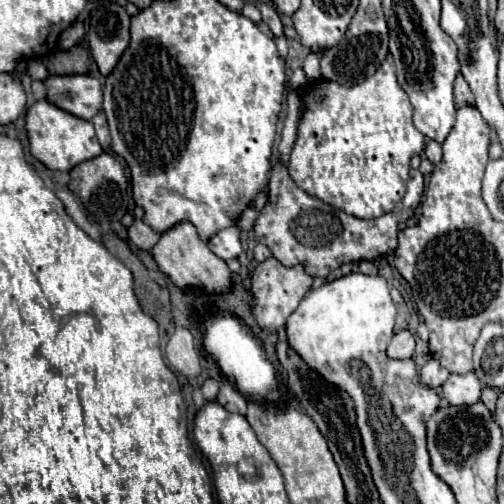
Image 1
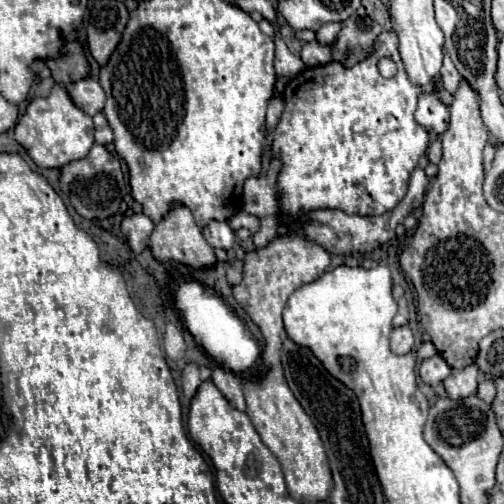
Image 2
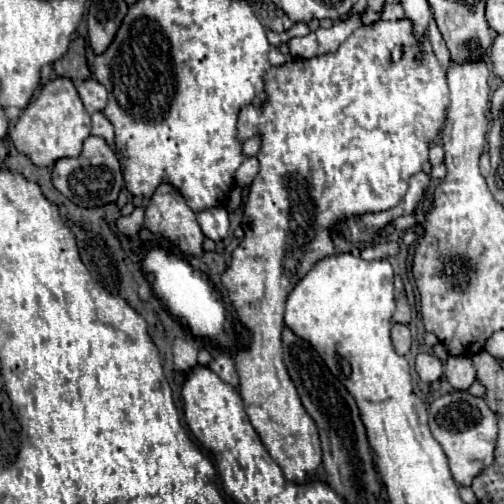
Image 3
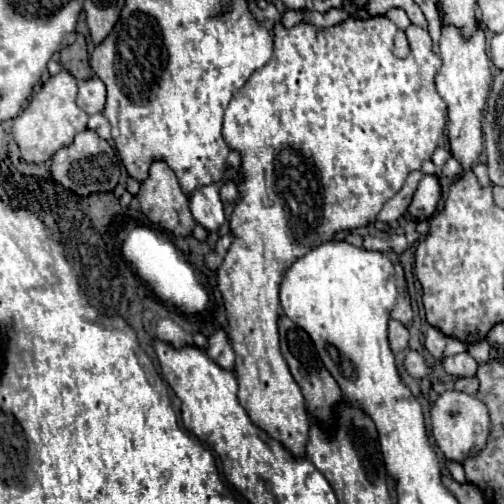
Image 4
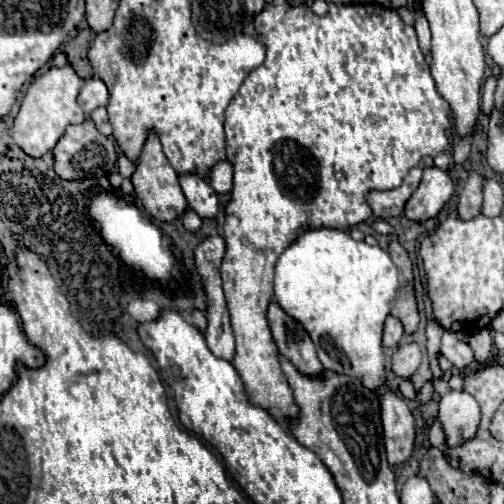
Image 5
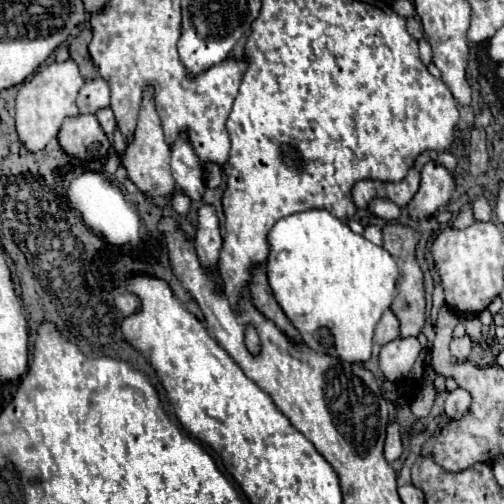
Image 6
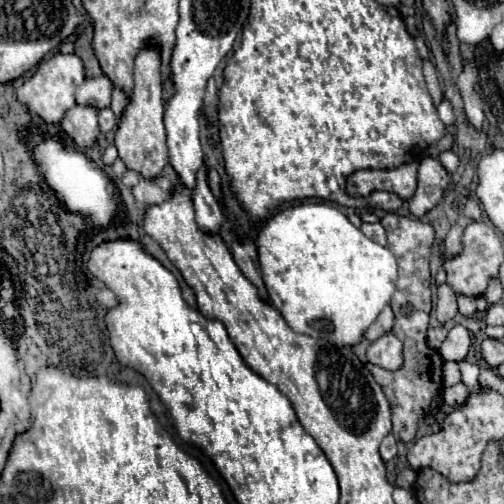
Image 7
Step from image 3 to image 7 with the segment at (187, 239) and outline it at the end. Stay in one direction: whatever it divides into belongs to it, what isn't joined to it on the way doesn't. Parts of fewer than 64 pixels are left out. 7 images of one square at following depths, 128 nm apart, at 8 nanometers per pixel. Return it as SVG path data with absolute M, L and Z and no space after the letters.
M144 46L134 58L134 88L120 118L116 130L118 156L126 162L128 170L138 172L142 178L150 180L162 172L168 164L168 146L164 132L164 100L162 100L162 72L160 72L160 48Z

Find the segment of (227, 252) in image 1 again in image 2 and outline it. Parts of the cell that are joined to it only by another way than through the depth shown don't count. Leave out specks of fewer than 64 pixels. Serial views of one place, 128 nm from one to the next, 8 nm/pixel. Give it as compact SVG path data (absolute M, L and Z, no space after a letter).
M210 220L204 226L204 238L212 248L222 248L222 250L230 250L234 246L234 230L228 226L228 222L218 222L218 220Z

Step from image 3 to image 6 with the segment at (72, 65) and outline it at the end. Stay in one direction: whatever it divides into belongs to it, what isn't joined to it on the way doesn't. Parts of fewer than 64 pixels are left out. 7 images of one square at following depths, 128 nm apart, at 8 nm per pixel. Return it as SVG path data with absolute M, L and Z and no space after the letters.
M84 28L84 30L70 42L70 58L78 64L80 74L82 74L86 80L92 80L92 78L98 76L98 72L96 72L96 68L94 68L94 62L92 62L92 58L90 58L90 52L88 52L90 38L92 38L92 30L90 30L90 28Z

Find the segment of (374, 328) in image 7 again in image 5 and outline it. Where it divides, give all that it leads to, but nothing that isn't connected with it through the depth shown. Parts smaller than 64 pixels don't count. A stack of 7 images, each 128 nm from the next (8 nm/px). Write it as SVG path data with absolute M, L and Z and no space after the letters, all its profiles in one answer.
M388 316L388 318L386 318L386 322L384 322L384 336L382 336L382 344L384 344L384 346L394 348L394 346L398 346L398 344L400 344L402 336L404 336L404 328L402 328L400 320L398 320L398 318L394 318L394 316Z

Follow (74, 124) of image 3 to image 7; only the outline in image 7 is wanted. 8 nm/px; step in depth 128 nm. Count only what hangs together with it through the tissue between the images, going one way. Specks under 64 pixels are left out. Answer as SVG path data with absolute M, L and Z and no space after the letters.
M52 54L48 60L42 60L38 64L38 70L34 76L30 76L20 88L18 88L18 100L26 104L32 112L36 112L44 122L56 124L62 120L68 108L72 108L74 102L74 92L76 88L84 82L84 66L82 60L76 54Z

